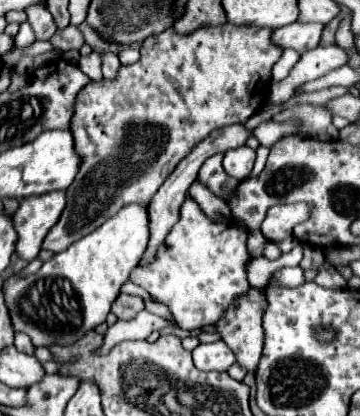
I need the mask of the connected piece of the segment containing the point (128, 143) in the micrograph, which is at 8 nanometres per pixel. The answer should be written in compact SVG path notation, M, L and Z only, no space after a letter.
M234 24L202 26L188 34L178 34L174 28L150 36L140 46L140 60L120 66L114 80L86 84L74 102L74 116L70 130L74 148L82 160L80 170L66 188L66 208L58 224L44 238L42 248L52 252L66 250L80 236L104 224L126 204L148 206L156 190L164 184L170 172L186 158L212 130L244 124L268 100L272 66L282 50L270 44L268 28L238 28Z

